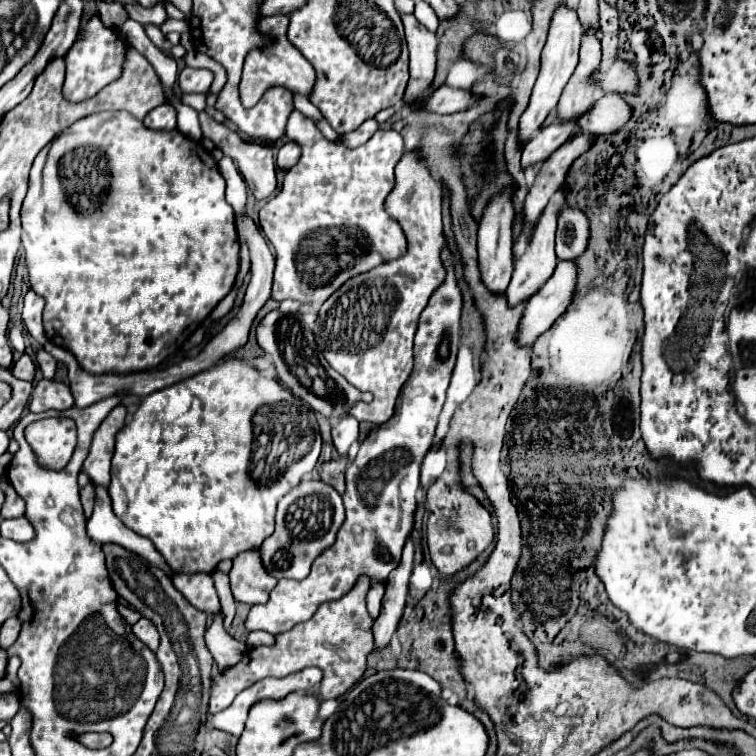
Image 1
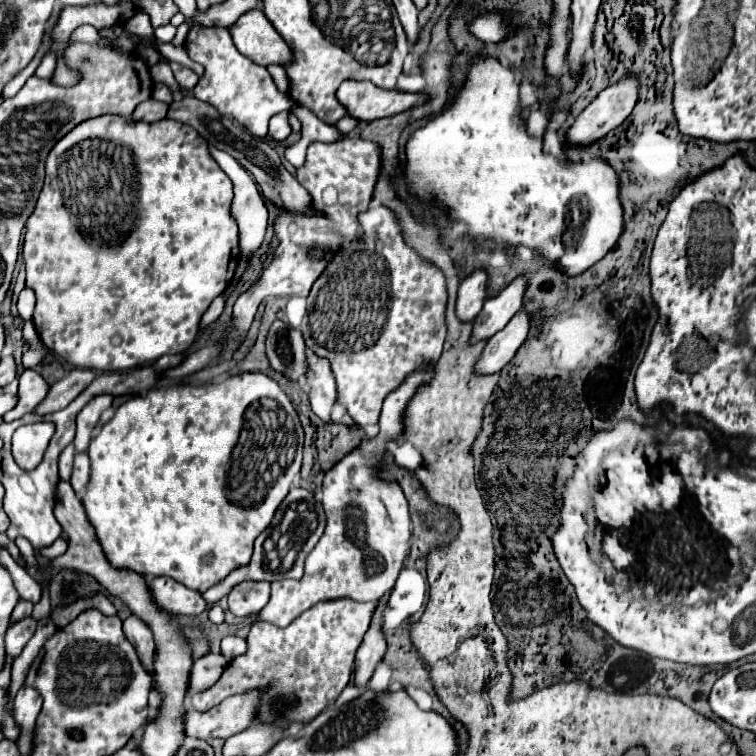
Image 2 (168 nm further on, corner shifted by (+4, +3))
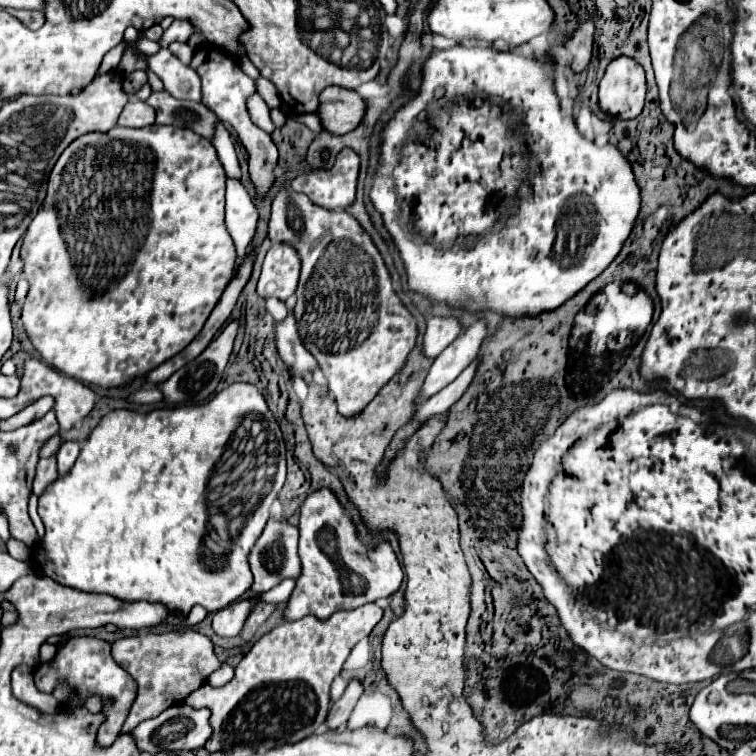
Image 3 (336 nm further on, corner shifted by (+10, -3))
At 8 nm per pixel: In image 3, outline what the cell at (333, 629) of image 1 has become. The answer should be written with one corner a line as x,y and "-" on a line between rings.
365,604
355,610
335,612
325,622
305,616
265,634
243,656
231,682
221,688
203,684
185,700
185,704
195,708
211,708
213,738
203,748
207,752
233,750
237,746
277,748
311,736
325,724
333,678
341,672
351,648
371,634
381,616
381,606

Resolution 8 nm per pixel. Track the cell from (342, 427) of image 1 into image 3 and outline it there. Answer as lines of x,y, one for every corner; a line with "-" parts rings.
291,310
285,320
275,324
275,340
277,340
277,350
279,350
281,360
287,366
295,368
295,372
301,378
309,378
311,370
315,366
315,358
307,352
307,348
301,342

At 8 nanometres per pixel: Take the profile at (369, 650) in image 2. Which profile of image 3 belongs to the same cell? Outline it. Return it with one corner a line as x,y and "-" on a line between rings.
353,680
347,686
347,690
343,692
343,696
329,710
329,718
327,718
329,730
337,730
337,728
343,728
347,724
347,720
349,720
349,716
351,716
361,694
363,694
363,686
357,680

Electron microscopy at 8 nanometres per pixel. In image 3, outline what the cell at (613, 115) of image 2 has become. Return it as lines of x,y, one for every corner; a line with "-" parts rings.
615,58
599,84
599,106
615,118
635,118
643,110
647,80
643,66
629,58

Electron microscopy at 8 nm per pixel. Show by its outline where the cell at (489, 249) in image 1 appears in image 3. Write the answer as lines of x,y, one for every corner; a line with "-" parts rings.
429,318
423,334
421,352
427,358
439,356
461,332
461,326
455,318

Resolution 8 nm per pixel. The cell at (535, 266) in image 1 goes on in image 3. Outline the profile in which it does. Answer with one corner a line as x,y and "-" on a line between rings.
477,322
467,328
459,338
455,338
453,344
449,344
431,364
423,386
415,398
415,406
421,404
421,400
427,400
429,396
437,394
441,388
451,384
477,356
481,342
487,336
487,324

